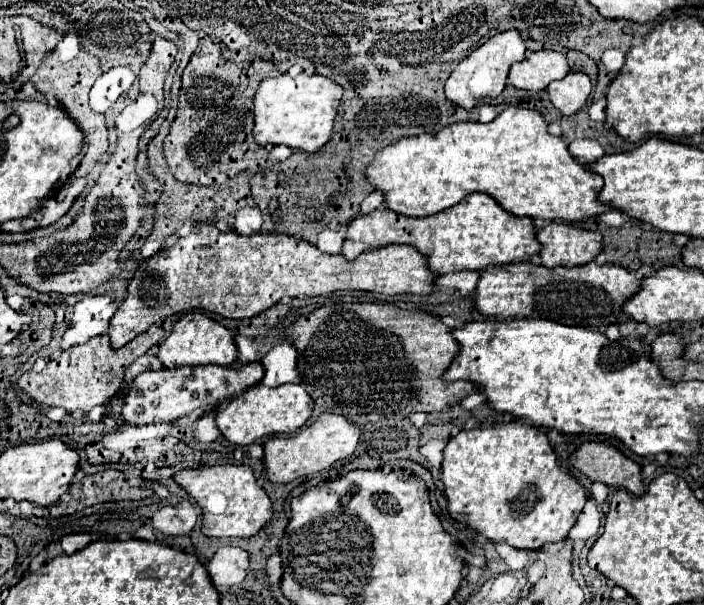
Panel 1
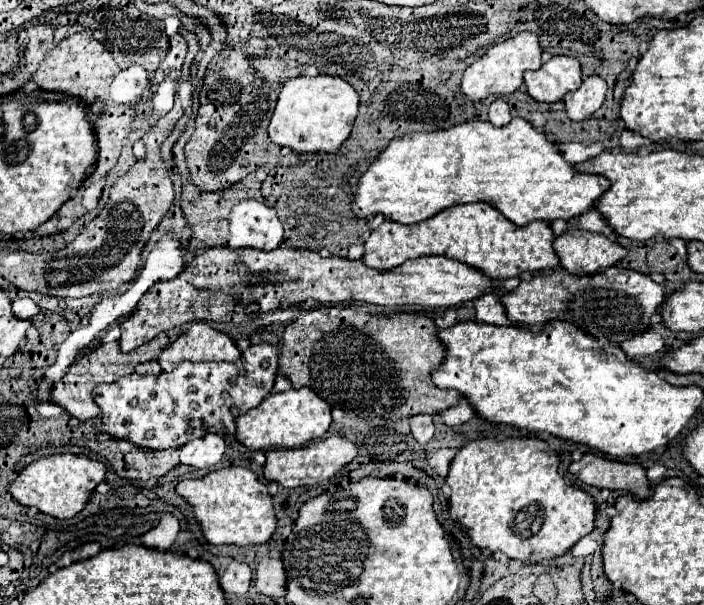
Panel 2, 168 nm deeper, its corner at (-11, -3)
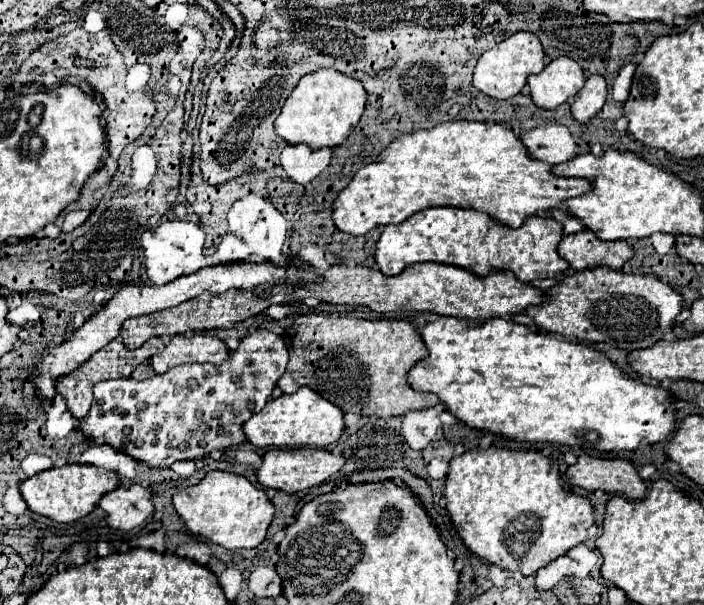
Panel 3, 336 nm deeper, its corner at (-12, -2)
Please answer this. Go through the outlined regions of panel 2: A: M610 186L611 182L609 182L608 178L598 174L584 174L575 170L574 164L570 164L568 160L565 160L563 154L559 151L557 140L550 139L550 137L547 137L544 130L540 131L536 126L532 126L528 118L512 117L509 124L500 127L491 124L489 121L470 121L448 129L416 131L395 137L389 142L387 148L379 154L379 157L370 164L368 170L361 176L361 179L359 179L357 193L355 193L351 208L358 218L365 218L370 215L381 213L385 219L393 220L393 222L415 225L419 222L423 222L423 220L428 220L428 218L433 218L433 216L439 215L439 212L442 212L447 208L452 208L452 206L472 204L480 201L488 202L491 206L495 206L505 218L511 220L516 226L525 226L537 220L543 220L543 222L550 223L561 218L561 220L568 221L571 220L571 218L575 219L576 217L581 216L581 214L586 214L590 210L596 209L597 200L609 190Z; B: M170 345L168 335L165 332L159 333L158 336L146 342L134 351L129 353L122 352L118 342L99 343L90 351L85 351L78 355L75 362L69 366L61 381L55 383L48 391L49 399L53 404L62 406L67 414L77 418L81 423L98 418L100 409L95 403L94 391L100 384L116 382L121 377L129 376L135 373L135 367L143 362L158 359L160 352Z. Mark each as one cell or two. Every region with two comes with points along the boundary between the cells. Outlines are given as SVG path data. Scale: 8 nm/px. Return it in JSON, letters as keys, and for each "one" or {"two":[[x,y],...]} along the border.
{"A":"one","B":"one"}

